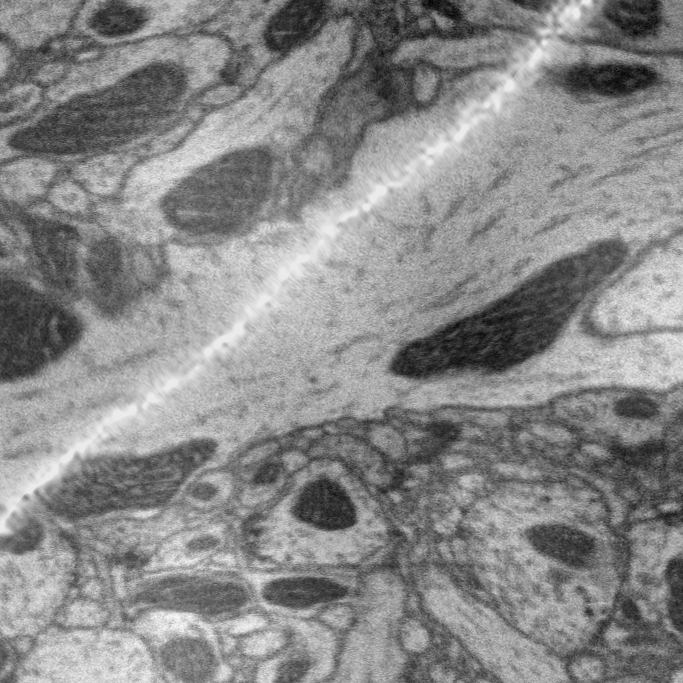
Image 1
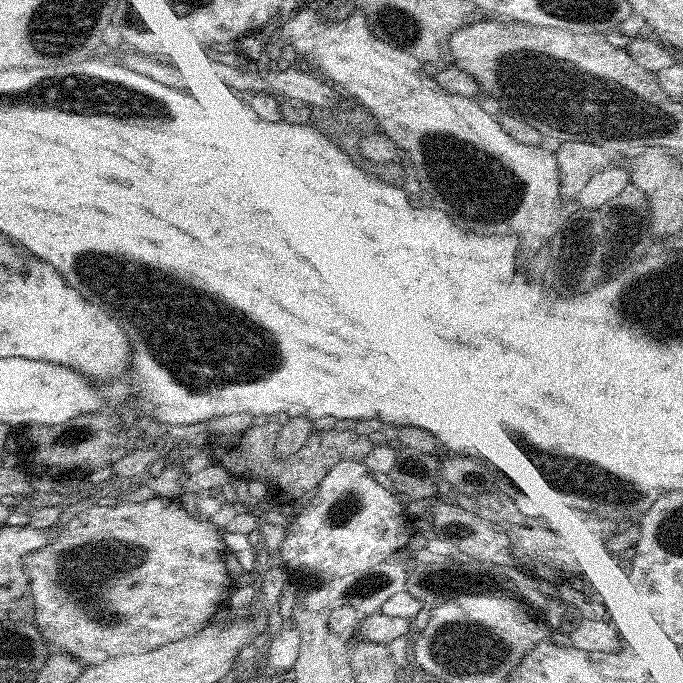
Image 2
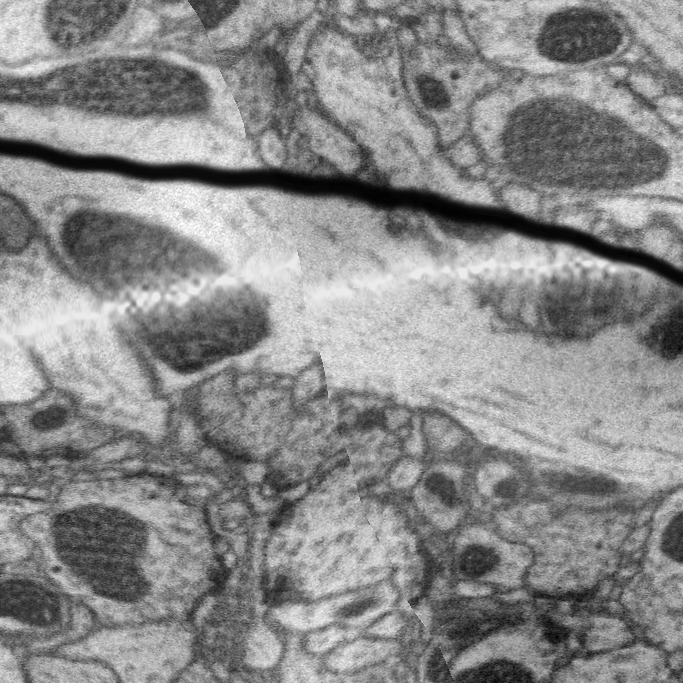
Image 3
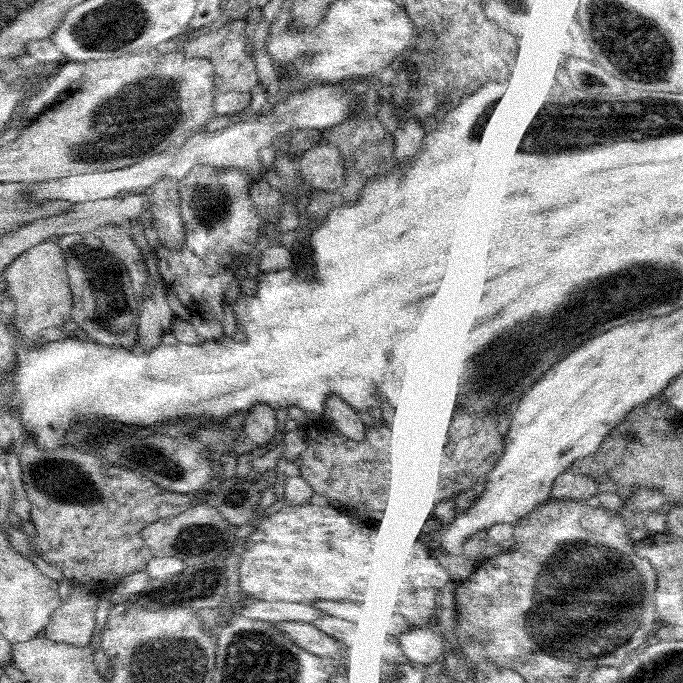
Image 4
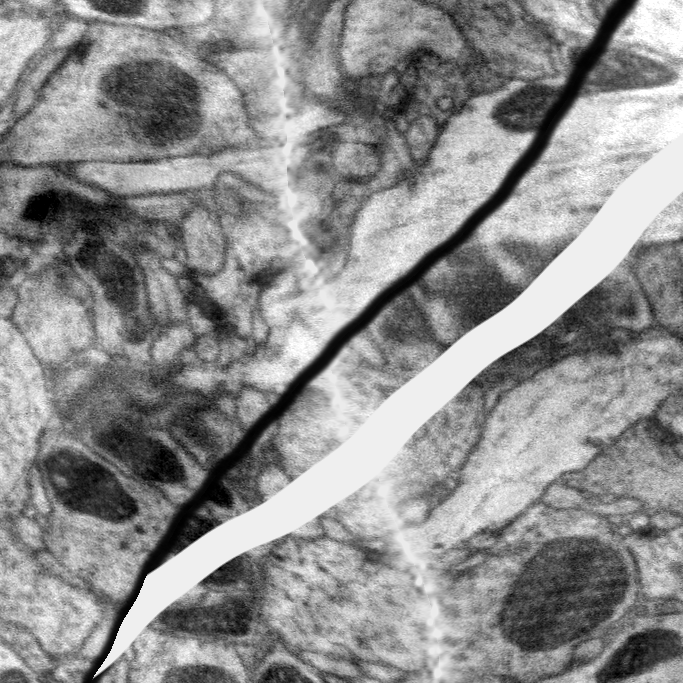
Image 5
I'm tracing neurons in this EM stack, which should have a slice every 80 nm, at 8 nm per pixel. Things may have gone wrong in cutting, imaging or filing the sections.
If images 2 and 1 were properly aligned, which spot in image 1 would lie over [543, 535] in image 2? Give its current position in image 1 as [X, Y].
[133, 533]

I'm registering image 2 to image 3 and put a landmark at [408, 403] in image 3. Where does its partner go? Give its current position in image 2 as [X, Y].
[386, 412]

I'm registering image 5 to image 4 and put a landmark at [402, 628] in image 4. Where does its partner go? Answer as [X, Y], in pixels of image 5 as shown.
[389, 673]

